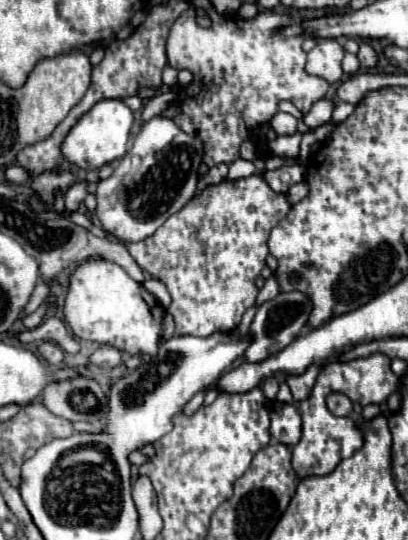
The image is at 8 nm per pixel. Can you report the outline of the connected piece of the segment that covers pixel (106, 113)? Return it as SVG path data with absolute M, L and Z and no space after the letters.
M103 100L97 102L79 122L69 130L67 138L61 142L61 152L65 160L83 168L83 170L99 170L103 164L119 160L127 154L129 138L133 128L133 112L121 100Z

